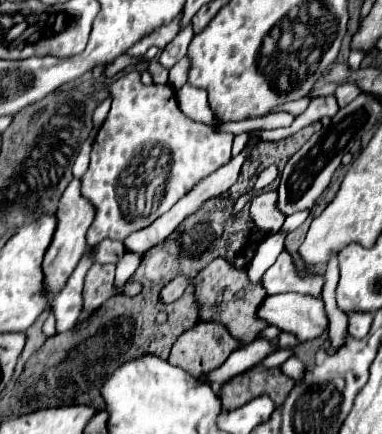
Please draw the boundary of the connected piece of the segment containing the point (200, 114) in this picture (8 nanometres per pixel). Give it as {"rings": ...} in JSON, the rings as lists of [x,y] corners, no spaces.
{"rings":[[[185,83],[177,91],[177,103],[179,103],[179,109],[187,117],[191,117],[193,121],[199,121],[205,125],[219,125],[221,123],[213,117],[213,111],[209,109],[209,103],[207,103],[207,93],[203,89],[197,89],[197,87],[191,87]]]}

